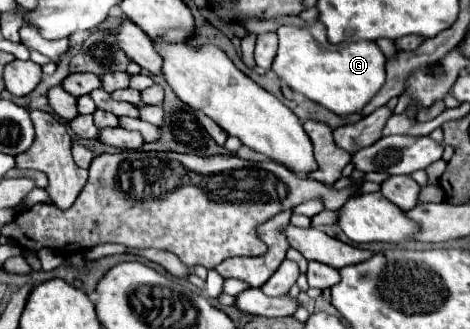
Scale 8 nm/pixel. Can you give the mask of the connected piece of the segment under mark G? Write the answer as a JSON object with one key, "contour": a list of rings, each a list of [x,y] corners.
{"contour":[[[319,21],[305,27],[283,25],[277,29],[277,35],[279,35],[279,51],[273,61],[273,71],[277,73],[277,77],[283,79],[293,91],[303,93],[307,99],[331,109],[337,115],[359,113],[361,105],[365,105],[365,101],[369,101],[369,97],[373,97],[373,93],[377,93],[377,89],[381,89],[381,85],[385,83],[385,55],[375,41],[333,45],[327,41],[325,25]]]}

